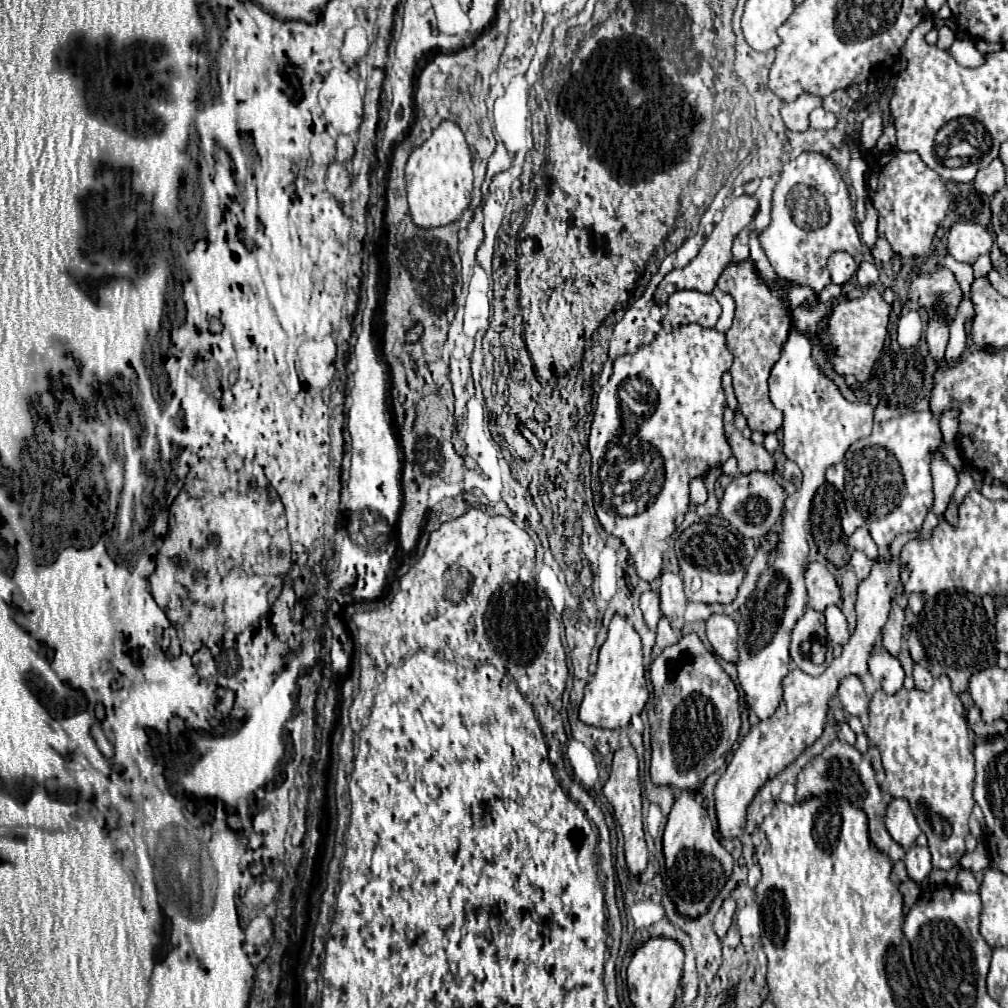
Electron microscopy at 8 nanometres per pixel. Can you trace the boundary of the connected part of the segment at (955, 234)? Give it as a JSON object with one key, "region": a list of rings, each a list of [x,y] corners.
{"region":[[[971,221],[965,223],[955,223],[949,231],[947,239],[947,251],[961,263],[975,263],[979,255],[991,253],[993,237],[991,233]]]}

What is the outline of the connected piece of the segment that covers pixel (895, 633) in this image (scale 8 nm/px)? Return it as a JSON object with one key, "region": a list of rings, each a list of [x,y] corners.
{"region":[[[893,601],[891,603],[891,611],[889,611],[889,619],[887,619],[885,629],[883,629],[883,647],[891,655],[899,653],[899,647],[901,647],[901,629],[903,629],[903,609]]]}

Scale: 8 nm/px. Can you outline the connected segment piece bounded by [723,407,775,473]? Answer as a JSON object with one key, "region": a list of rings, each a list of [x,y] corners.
{"region":[[[725,407],[723,421],[725,421],[725,437],[729,441],[733,457],[737,459],[739,471],[741,473],[751,473],[751,471],[759,469],[759,471],[771,473],[775,469],[773,457],[765,451],[763,445],[755,445],[751,439],[745,439],[741,435],[741,431],[733,423],[733,411],[729,407]]]}

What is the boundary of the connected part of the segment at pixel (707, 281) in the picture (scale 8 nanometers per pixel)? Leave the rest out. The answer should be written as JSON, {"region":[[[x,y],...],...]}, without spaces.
{"region":[[[741,195],[741,197],[733,197],[733,199],[731,199],[731,203],[723,209],[721,221],[715,225],[713,233],[705,239],[705,243],[703,243],[699,255],[697,255],[687,267],[675,269],[675,281],[677,281],[675,285],[677,285],[679,291],[681,291],[681,289],[695,289],[695,291],[703,291],[703,293],[711,293],[711,291],[713,291],[713,287],[715,287],[719,275],[723,273],[723,269],[725,269],[725,267],[731,263],[731,259],[733,259],[733,255],[731,255],[731,245],[733,245],[735,235],[737,235],[741,229],[745,229],[745,227],[753,221],[753,217],[755,217],[755,213],[757,213],[757,207],[759,207],[759,205],[757,205],[757,199],[755,199],[755,197],[749,197],[749,195]]]}

